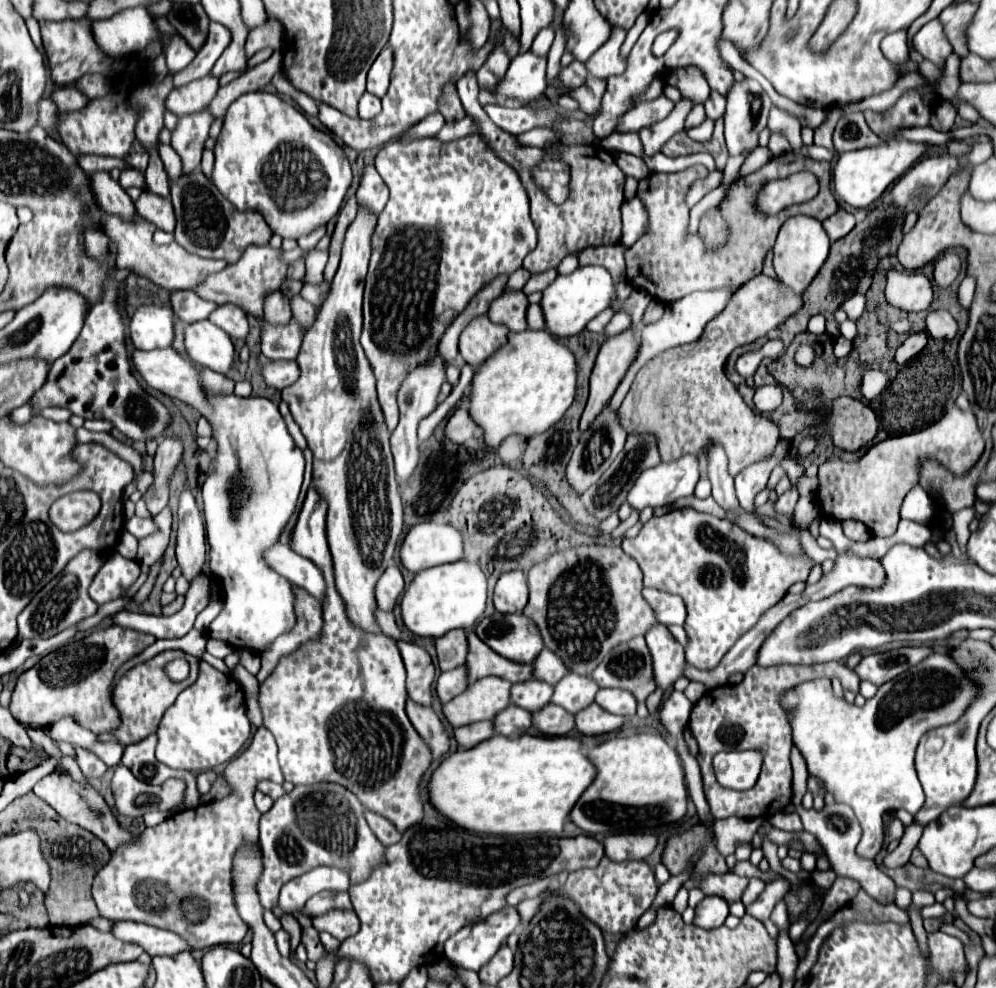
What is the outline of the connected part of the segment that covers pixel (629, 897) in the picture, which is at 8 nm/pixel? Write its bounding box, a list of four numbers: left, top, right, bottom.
[558,856,658,934]

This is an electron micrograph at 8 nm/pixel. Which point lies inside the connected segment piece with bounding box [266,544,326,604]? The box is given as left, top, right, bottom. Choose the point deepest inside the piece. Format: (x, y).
(304, 573)

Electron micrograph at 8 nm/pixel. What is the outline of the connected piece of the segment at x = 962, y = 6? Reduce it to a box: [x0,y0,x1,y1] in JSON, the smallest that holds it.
[938,2,978,58]

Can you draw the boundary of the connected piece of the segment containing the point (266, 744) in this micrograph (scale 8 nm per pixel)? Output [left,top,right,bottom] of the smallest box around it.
[92,728,282,948]

